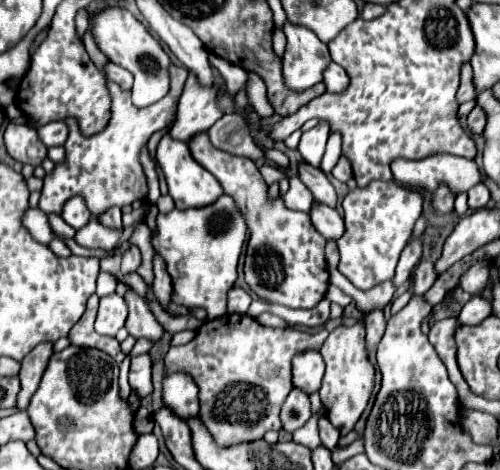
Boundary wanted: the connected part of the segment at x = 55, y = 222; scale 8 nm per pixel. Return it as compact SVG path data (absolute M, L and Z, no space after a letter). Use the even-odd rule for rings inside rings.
M48 214L48 220L50 220L50 228L56 232L56 234L62 234L62 236L68 236L72 238L76 234L76 230L72 226L68 226L60 214Z

